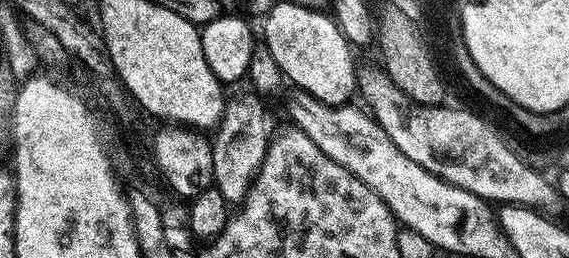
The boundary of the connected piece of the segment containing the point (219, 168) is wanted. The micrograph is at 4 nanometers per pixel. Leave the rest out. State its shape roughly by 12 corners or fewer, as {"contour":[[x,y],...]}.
{"contour":[[262,95],[230,97],[213,143],[213,185],[245,201],[269,147]]}

